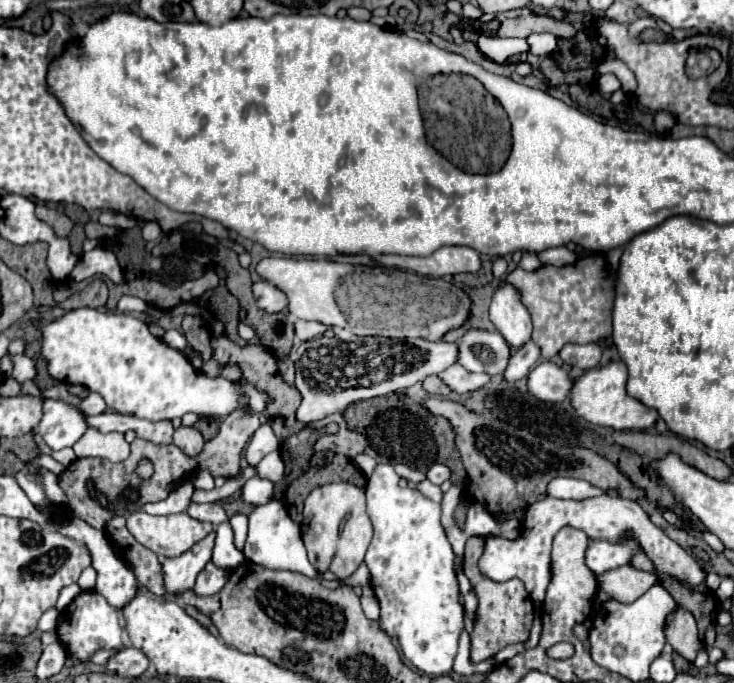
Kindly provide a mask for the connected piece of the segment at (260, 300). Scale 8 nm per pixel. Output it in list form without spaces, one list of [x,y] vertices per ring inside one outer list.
[[[258,280],[252,286],[256,304],[266,310],[266,312],[284,312],[288,302],[284,292],[280,292],[280,288],[276,288],[274,284],[268,284],[268,280]]]

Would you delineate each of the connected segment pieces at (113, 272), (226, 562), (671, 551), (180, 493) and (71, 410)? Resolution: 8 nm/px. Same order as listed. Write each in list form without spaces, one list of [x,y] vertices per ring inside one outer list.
[[[94,248],[94,250],[82,254],[78,264],[74,266],[70,278],[76,280],[76,282],[82,282],[82,280],[92,278],[96,274],[108,276],[116,284],[124,280],[124,274],[122,274],[122,270],[118,266],[118,260],[116,260],[114,252],[110,252],[106,248]]]
[[[222,522],[216,526],[216,542],[214,542],[214,552],[212,552],[212,564],[218,568],[236,568],[244,562],[244,554],[240,548],[234,544],[234,532],[228,522]]]
[[[608,494],[586,498],[586,500],[562,500],[562,498],[548,496],[544,500],[538,500],[536,504],[530,504],[526,508],[526,514],[522,520],[520,538],[516,538],[516,540],[486,540],[484,554],[480,558],[480,570],[496,582],[504,582],[504,580],[510,580],[514,576],[520,578],[526,584],[530,598],[542,602],[546,596],[546,588],[550,584],[550,578],[552,578],[552,570],[550,570],[552,540],[554,540],[556,532],[564,526],[580,528],[582,532],[588,534],[588,538],[606,540],[612,544],[622,542],[626,538],[632,538],[632,540],[636,540],[640,550],[652,560],[656,572],[668,574],[668,576],[672,576],[678,582],[688,584],[688,586],[698,586],[706,580],[706,572],[700,568],[700,564],[696,564],[696,560],[692,560],[692,556],[686,550],[682,550],[660,528],[656,528],[638,502],[626,500],[620,496],[608,496]]]
[[[188,480],[188,482],[180,484],[180,486],[176,486],[166,500],[160,500],[156,504],[142,504],[140,510],[148,512],[148,514],[176,514],[176,512],[184,512],[190,506],[192,492],[194,492],[194,486]]]
[[[33,382],[22,383],[21,387],[23,394],[38,396],[42,400],[42,420],[36,430],[52,450],[74,446],[80,436],[84,436],[88,430],[88,414],[82,408],[68,404],[66,400],[52,400],[42,396]]]

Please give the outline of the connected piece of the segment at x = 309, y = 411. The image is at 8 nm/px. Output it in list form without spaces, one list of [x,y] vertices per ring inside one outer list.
[[[318,336],[314,340],[302,342],[298,350],[292,354],[292,360],[296,364],[296,388],[302,394],[302,404],[296,412],[298,420],[302,422],[316,422],[324,416],[330,416],[334,412],[344,412],[348,404],[358,400],[368,400],[376,396],[386,396],[390,392],[404,392],[408,386],[422,382],[430,374],[440,374],[448,366],[456,362],[458,356],[458,344],[448,342],[430,342],[424,338],[406,338],[406,340],[394,340],[394,338],[380,338],[380,336],[366,336],[356,338],[352,342],[342,342],[336,336]]]

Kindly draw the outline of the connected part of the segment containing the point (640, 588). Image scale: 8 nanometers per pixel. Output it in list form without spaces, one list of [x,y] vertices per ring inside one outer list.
[[[630,564],[604,572],[604,574],[596,576],[596,580],[598,580],[598,586],[604,588],[606,594],[610,594],[618,602],[626,602],[626,604],[640,598],[644,592],[648,592],[648,588],[652,588],[652,584],[658,584],[658,578],[654,572],[636,570]]]

